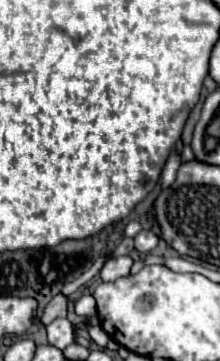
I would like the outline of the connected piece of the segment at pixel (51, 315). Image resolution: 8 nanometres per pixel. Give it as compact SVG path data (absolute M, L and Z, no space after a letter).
M56 295L46 307L44 307L44 313L40 317L40 323L42 325L50 325L54 319L58 317L66 317L66 297L64 295Z

